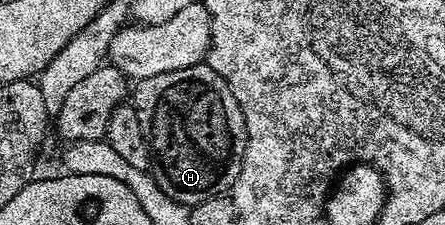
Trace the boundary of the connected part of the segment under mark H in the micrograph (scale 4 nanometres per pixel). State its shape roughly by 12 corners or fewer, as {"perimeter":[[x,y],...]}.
{"perimeter":[[207,62],[139,80],[150,174],[191,209],[228,195],[246,121]]}

